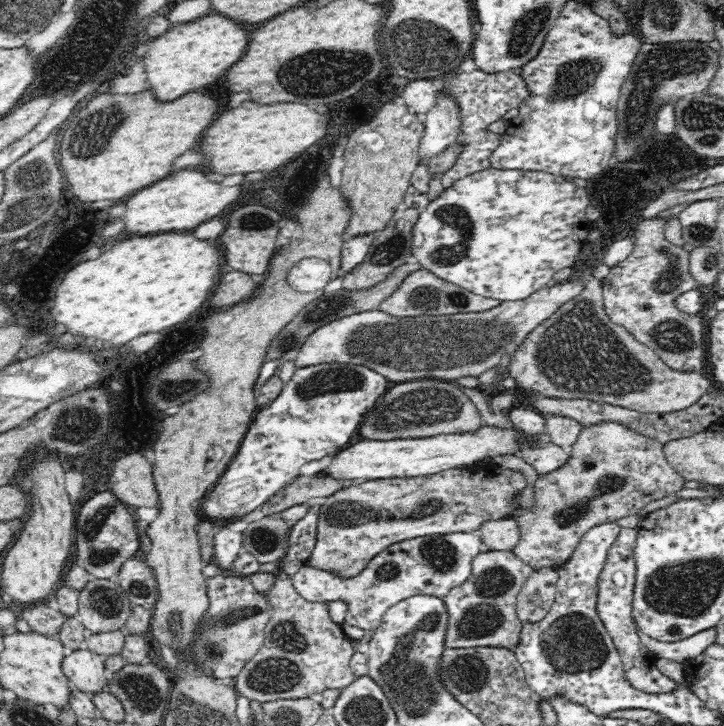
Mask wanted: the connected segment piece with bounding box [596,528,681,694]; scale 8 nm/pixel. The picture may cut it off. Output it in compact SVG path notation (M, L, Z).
M623 528L616 542L610 546L608 558L604 562L604 568L596 584L598 585L596 612L621 656L625 675L632 686L648 694L666 694L666 692L674 692L681 682L668 678L656 667L654 663L656 658L641 643L637 624L632 616L632 598L634 598L634 582L636 582L636 559L634 559L636 538L638 538L638 529Z

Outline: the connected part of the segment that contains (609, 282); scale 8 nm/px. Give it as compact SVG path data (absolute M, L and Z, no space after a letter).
M652 217L643 219L635 229L633 252L610 269L610 274L602 280L603 298L607 316L612 322L628 329L638 342L650 347L668 366L680 372L701 372L704 356L708 355L707 324L700 318L692 318L678 310L676 300L682 293L696 289L698 284L689 272L689 252L670 243L665 236L668 218Z

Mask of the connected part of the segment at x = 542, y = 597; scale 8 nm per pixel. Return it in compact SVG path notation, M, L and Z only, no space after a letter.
M551 566L533 570L517 596L517 615L524 623L540 622L554 604L559 572Z

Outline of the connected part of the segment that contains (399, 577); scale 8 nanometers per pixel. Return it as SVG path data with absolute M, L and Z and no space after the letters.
M455 531L452 534L446 535L411 538L392 544L386 550L382 550L354 578L342 578L341 576L336 576L331 572L320 570L307 564L298 570L296 574L293 574L294 588L302 597L310 602L328 603L338 602L338 600L345 602L348 605L348 610L342 624L373 632L381 623L386 610L398 604L401 600L417 594L427 594L443 599L450 590L460 586L470 576L472 559L480 553L482 542L481 535L472 531Z

